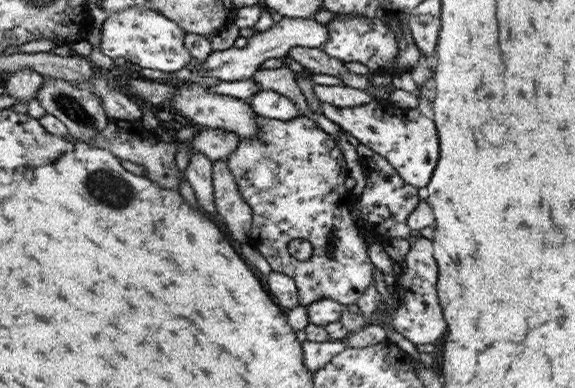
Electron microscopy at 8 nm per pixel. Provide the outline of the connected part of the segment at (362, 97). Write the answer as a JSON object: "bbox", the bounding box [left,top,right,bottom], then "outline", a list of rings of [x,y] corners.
{"bbox":[314,85,375,108],"outline":[[[314,85],[315,98],[319,102],[338,108],[353,108],[369,104],[375,98],[364,90],[353,89],[349,86],[319,86]]]}

